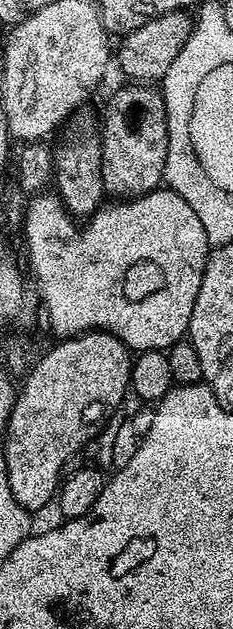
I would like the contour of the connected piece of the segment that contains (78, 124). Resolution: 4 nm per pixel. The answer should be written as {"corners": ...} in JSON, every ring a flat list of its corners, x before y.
{"corners":[[78,109,69,116,61,135,61,148,52,152,55,168,56,192,70,212,77,217,94,215,102,206,107,192,103,185,103,165,101,164,101,133,99,119,86,109]]}

